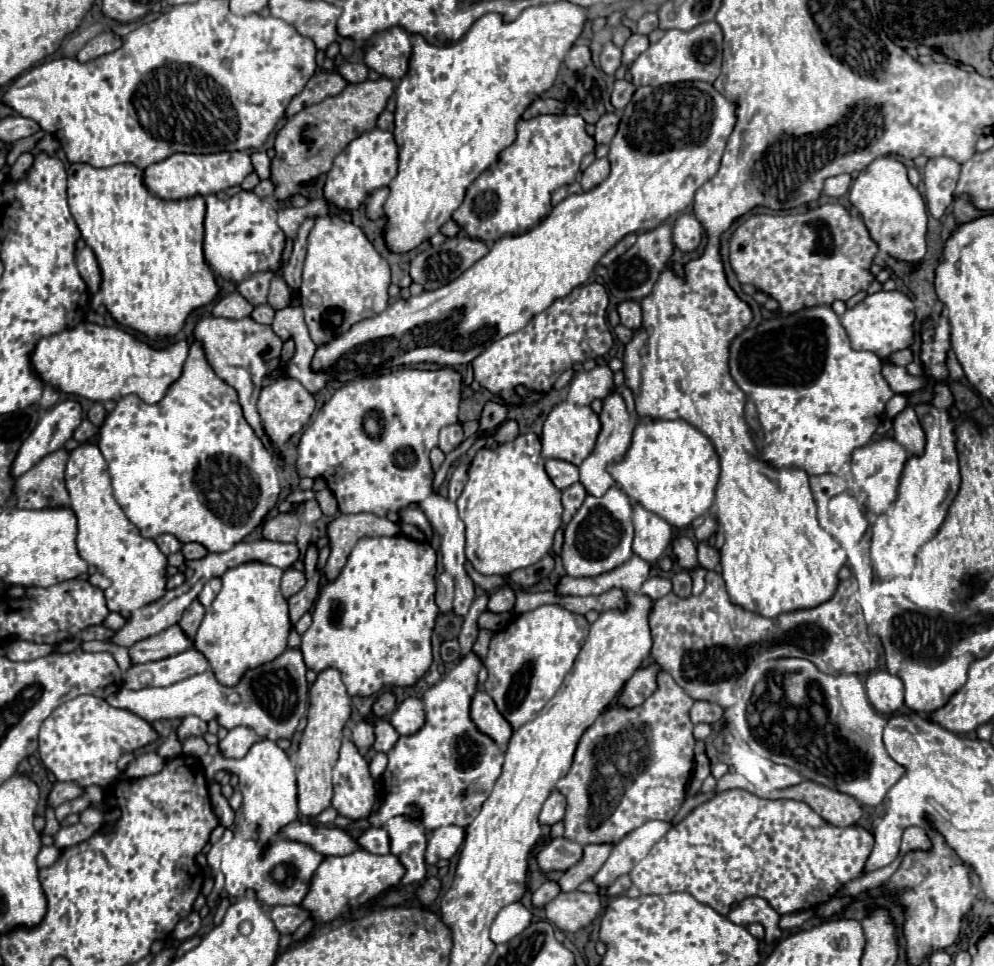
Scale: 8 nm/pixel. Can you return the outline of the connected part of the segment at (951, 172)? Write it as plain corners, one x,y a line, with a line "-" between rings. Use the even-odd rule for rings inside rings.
933,158
927,162
923,172
927,210
933,218
941,218
953,204
953,192
959,178
961,166
951,158

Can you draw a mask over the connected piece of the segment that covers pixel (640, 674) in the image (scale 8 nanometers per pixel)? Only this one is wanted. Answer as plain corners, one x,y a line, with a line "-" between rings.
653,662
647,668
639,668
629,682
623,686
617,704
623,708
635,708
641,706
657,688
657,674
661,672
661,666
657,662

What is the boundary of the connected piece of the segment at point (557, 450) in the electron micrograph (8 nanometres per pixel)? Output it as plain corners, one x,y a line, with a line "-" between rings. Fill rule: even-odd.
565,400
565,402
557,404
545,418
543,434
541,434
541,444
543,444
541,456
543,458
559,458
559,460
579,466
593,452
599,430
601,430
599,416
589,406
575,406
573,402

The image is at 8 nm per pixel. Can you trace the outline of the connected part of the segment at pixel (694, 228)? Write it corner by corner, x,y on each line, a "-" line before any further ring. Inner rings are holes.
681,214
673,224
673,242
681,252
693,252
703,240
701,222
693,214

